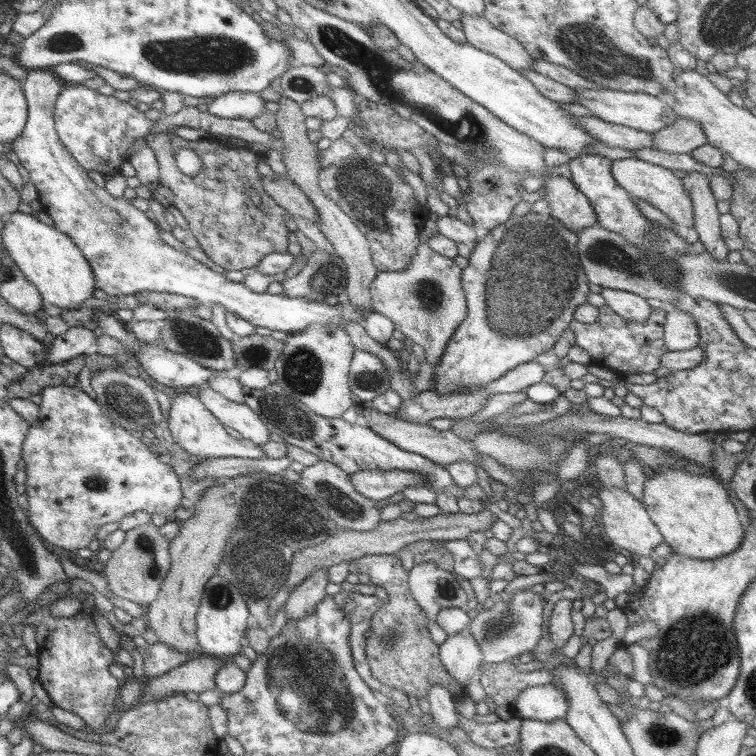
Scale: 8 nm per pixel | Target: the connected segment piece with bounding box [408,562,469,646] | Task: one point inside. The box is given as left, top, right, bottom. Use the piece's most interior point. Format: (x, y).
(433, 589)

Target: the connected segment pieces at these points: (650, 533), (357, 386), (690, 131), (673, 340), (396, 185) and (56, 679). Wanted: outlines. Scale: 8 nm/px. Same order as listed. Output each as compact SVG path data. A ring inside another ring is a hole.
M600 484L598 497L604 504L604 509L599 509L602 536L609 544L628 550L635 561L642 557L654 557L653 550L662 544L663 536L658 527L652 522L642 502L636 500L624 487L603 486Z
M355 350L349 367L349 388L353 403L363 404L390 390L390 375L374 354Z
M676 118L672 125L667 125L659 132L652 134L651 141L653 142L653 148L668 154L691 154L695 148L707 143L706 135L704 135L700 125L687 118Z
M667 310L663 329L663 342L666 352L684 352L698 345L700 335L692 316L682 314L680 310Z
M359 156L345 158L318 173L320 190L358 223L368 240L374 266L379 272L404 270L420 244L418 235L425 226L428 211L416 201L408 183L387 164L373 164Z
M42 606L34 612L29 612L24 624L34 628L41 624L47 629L47 634L37 654L40 666L37 668L38 676L36 680L46 689L55 706L60 706L60 708L80 716L94 730L93 736L98 736L104 728L104 722L116 710L122 682L110 672L110 666L115 663L114 651L106 647L100 639L93 616L88 615L85 610L81 610L70 618L58 618L51 615L48 607Z

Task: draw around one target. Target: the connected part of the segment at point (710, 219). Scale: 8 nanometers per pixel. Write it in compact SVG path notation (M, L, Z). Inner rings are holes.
M691 172L681 179L693 204L694 230L700 242L714 258L726 259L730 250L721 237L721 214L716 208L717 200L711 191L709 178L702 173Z

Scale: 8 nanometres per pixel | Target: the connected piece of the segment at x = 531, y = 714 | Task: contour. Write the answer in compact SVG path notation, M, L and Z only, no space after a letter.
M553 683L525 688L513 704L522 719L550 722L567 716L568 701Z

